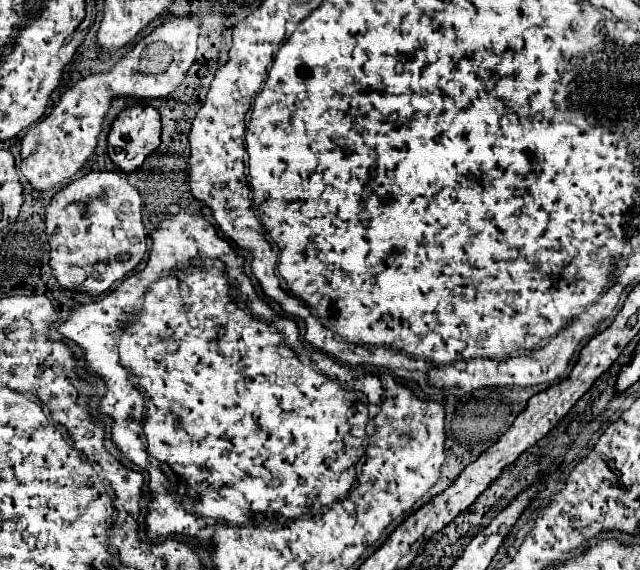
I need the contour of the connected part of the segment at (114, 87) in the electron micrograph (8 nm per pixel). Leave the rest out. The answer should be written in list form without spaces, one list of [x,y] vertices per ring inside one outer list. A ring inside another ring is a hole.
[[[166,18],[150,36],[142,38],[132,52],[104,74],[92,74],[68,88],[52,112],[34,124],[22,138],[20,170],[30,186],[38,192],[50,190],[74,174],[88,162],[98,144],[102,122],[116,96],[134,98],[138,102],[170,96],[186,78],[196,58],[196,38],[200,22],[196,18]]]

